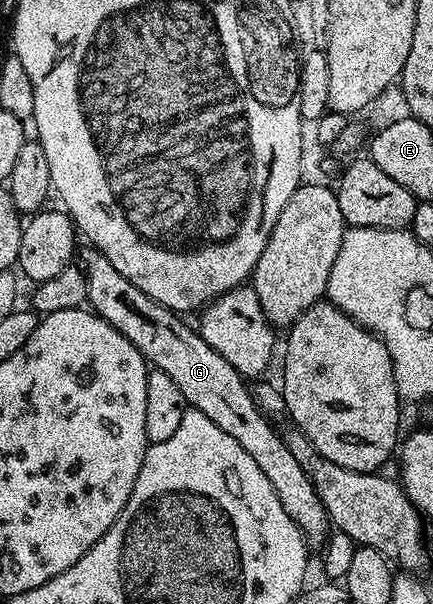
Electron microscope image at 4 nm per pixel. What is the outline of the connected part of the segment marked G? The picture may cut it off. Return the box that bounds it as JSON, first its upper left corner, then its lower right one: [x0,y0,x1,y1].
[81,246,333,546]

